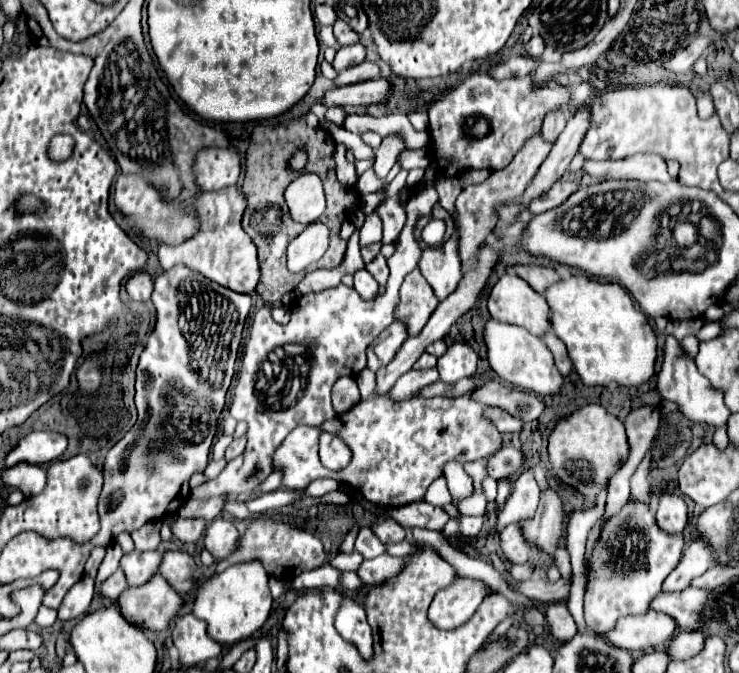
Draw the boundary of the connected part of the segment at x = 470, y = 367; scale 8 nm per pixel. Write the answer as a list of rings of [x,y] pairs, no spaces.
[[[453,343],[449,349],[439,357],[437,371],[441,375],[441,381],[455,383],[463,377],[475,375],[477,369],[477,355],[475,351],[465,343]]]

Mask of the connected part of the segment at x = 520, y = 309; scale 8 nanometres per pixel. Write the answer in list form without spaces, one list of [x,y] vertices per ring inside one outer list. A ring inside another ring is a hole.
[[[507,271],[491,289],[487,309],[493,319],[521,325],[541,337],[549,329],[549,305],[521,277]]]

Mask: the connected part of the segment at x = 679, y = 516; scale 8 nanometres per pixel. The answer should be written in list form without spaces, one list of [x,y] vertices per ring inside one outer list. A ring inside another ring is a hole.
[[[661,493],[657,505],[657,523],[667,533],[681,533],[687,525],[687,503],[673,493]]]

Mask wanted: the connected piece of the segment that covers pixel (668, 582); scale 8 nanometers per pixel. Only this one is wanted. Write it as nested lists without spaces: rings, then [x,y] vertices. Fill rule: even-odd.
[[[693,541],[685,549],[679,565],[663,581],[663,589],[661,591],[671,593],[671,591],[687,589],[695,577],[703,575],[709,569],[709,565],[713,565],[711,559],[713,557],[711,557],[709,547],[705,543],[701,543],[701,541]]]

